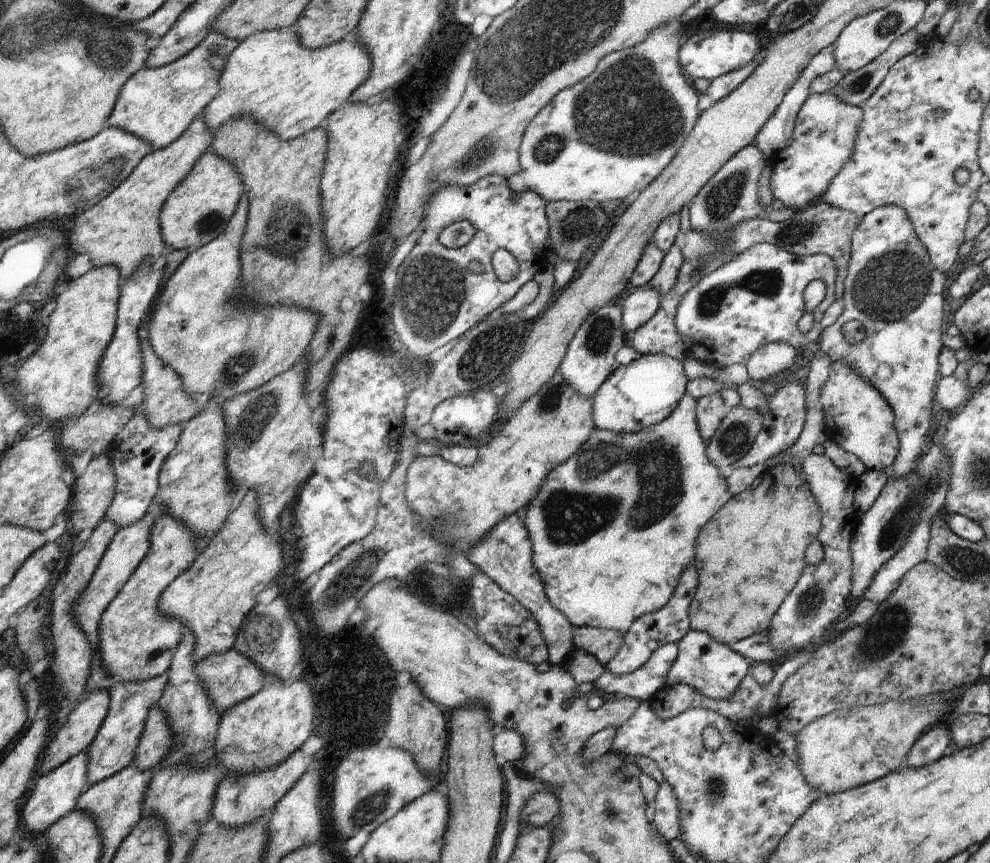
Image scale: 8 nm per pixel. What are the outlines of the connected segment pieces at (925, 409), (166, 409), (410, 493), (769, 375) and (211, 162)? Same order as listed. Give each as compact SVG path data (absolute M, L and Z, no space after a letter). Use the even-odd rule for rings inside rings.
M894 205L888 206L880 206L874 208L872 212L865 214L860 220L860 226L854 230L854 234L852 234L851 238L851 257L849 260L848 270L846 278L844 279L844 312L842 312L842 316L832 324L832 326L827 326L820 333L820 338L818 343L820 344L820 351L824 352L828 358L830 358L830 362L842 362L842 364L846 364L846 366L850 366L852 370L856 370L864 380L868 380L882 396L884 396L884 400L890 404L890 408L892 408L892 412L894 412L894 428L896 428L896 432L898 433L899 438L899 449L898 456L896 456L896 462L894 462L893 466L889 469L891 475L890 478L902 478L902 476L907 476L918 466L918 460L920 460L920 456L922 454L926 454L928 450L930 450L931 442L928 437L928 432L930 432L930 416L932 416L932 402L934 402L935 398L935 386L938 382L940 376L938 374L938 354L940 354L940 350L943 347L942 340L940 340L940 336L942 332L945 330L945 325L947 324L946 316L947 316L947 308L944 304L944 282L946 282L946 278L944 277L944 273L938 272L937 268L934 268L930 257L928 256L928 251L924 248L924 244L920 242L918 236L916 236L917 230L912 226L912 222L910 222L910 218L902 208ZM852 320L858 320L864 324L864 331L866 332L866 336L864 336L864 340L860 344L848 344L848 340L842 336L842 327ZM880 364L886 364L886 366L890 366L892 368L892 376L888 380L882 380L876 376L876 370L880 368Z
M145 323L140 324L138 329L138 338L140 339L140 350L142 358L142 376L140 386L143 387L144 410L141 411L146 418L148 424L158 430L165 428L166 426L175 426L180 422L187 422L193 416L196 416L199 412L196 409L196 402L194 398L182 388L182 380L180 376L170 368L167 364L164 364L160 357L154 352L152 344L147 336L147 325Z
M556 373L530 400L526 400L518 410L514 410L514 414L507 418L506 423L502 426L502 430L496 434L496 436L491 437L488 444L480 446L478 449L478 460L472 464L472 466L460 467L449 461L442 459L439 455L417 457L414 462L410 464L407 470L407 477L405 482L405 494L407 504L410 504L412 511L416 512L417 516L420 516L420 527L426 534L431 535L440 544L444 544L451 547L454 552L464 553L466 550L470 550L472 546L476 546L500 520L504 520L506 516L512 516L512 514L517 513L522 506L527 506L531 500L534 500L538 490L540 490L540 484L546 480L546 476L550 474L550 470L554 470L556 466L564 464L568 458L574 456L574 452L580 450L582 444L590 438L592 430L594 430L595 424L592 418L592 398L582 398L578 396L578 392L560 376Z
M785 342L768 343L756 350L746 362L750 381L762 384L772 381L772 378L794 364L797 350Z
M205 152L162 206L160 232L164 242L176 250L194 250L218 238L234 216L242 193L243 180L237 168L224 158Z

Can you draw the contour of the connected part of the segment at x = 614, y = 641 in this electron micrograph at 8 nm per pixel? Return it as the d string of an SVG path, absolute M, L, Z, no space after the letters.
M575 627L572 632L574 651L583 650L605 667L622 648L624 632L598 627Z

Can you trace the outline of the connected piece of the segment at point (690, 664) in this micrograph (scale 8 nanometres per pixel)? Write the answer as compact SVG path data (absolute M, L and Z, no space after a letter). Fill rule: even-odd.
M688 630L677 645L676 662L670 667L666 686L686 684L712 700L728 700L736 692L752 665L748 658L730 650L730 645L719 643L704 631Z

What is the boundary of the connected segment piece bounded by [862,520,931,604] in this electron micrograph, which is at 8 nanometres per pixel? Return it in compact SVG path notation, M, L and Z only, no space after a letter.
M920 520L910 530L910 536L906 538L906 544L902 546L902 550L876 570L870 586L866 588L862 597L878 604L886 600L898 588L899 582L906 572L926 561L930 538L931 522Z

